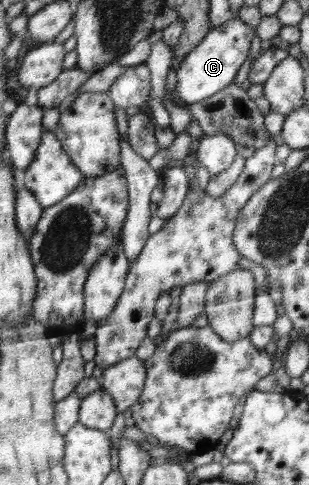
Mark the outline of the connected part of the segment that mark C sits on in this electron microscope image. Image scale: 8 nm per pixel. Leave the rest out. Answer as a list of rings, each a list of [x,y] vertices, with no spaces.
[[[239,17],[213,28],[204,37],[204,40],[188,54],[187,58],[183,60],[184,64],[175,72],[177,96],[183,102],[196,103],[207,100],[215,93],[219,93],[220,90],[231,85],[239,66],[245,62],[251,40],[253,40],[253,28],[247,26]]]

